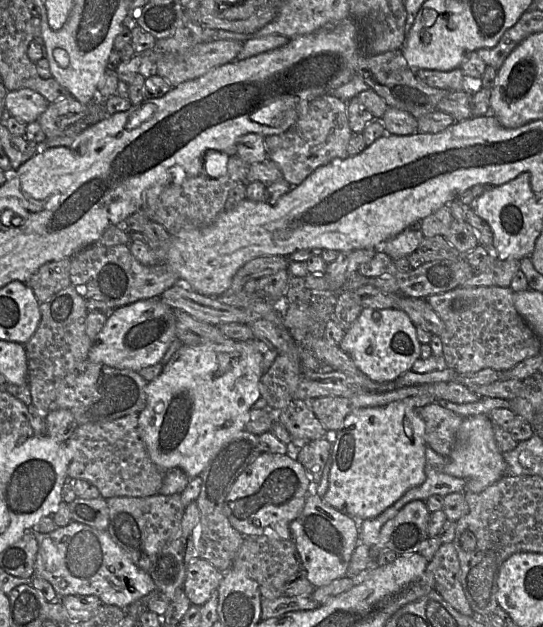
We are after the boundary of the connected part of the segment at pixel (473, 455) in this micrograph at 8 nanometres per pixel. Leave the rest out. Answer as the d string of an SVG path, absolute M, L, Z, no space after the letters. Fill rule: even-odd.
M475 415L463 419L456 445L447 458L444 472L466 481L465 490L479 493L508 474L507 463L494 437L493 422L486 415Z

